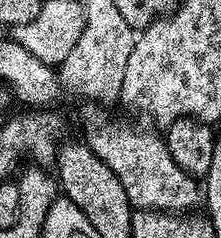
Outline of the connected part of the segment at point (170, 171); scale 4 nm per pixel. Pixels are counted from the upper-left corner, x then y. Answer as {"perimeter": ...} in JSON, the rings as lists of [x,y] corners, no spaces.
{"perimeter":[[[89,105],[85,111],[84,142],[119,177],[119,185],[127,193],[127,201],[143,211],[164,211],[166,213],[189,213],[199,203],[199,183],[191,178],[175,161],[167,149],[164,138],[145,127],[136,127],[127,120],[112,119],[108,110]]]}

